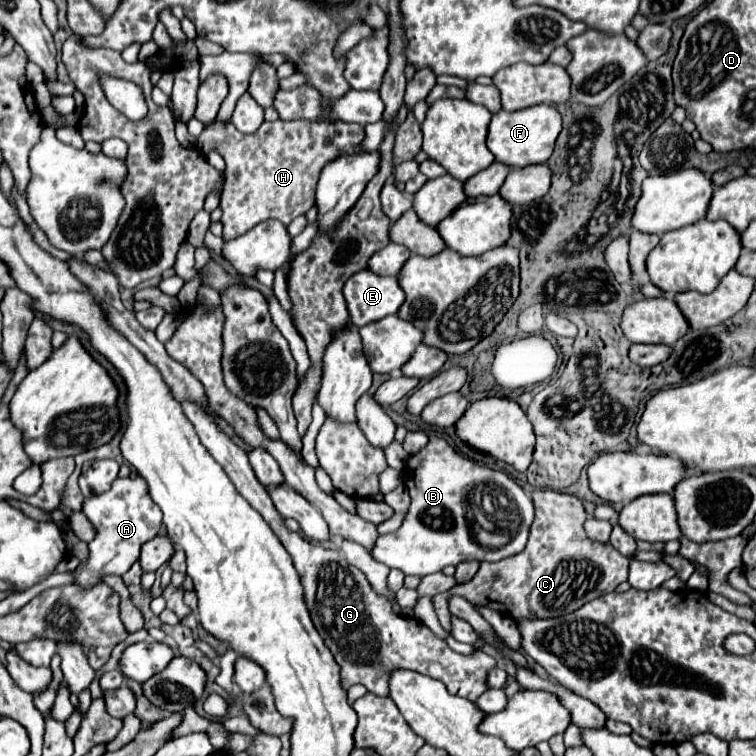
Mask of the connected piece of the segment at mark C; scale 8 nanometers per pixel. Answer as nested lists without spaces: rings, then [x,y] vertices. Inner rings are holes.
[[[539,489],[533,491],[531,499],[535,503],[535,521],[531,525],[527,547],[497,563],[481,563],[469,583],[455,585],[445,593],[435,595],[435,613],[447,633],[451,631],[449,599],[453,595],[467,599],[475,607],[483,605],[493,611],[501,611],[515,621],[551,619],[561,613],[577,611],[587,601],[613,591],[627,579],[629,559],[619,551],[613,551],[611,543],[601,545],[587,539],[583,529],[585,509],[577,497]]]

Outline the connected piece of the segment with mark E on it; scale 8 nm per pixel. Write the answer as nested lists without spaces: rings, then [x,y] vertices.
[[[369,269],[359,271],[349,279],[345,283],[343,295],[351,321],[359,327],[375,319],[383,319],[385,315],[397,313],[405,301],[405,293],[399,287],[397,277],[377,275]]]

